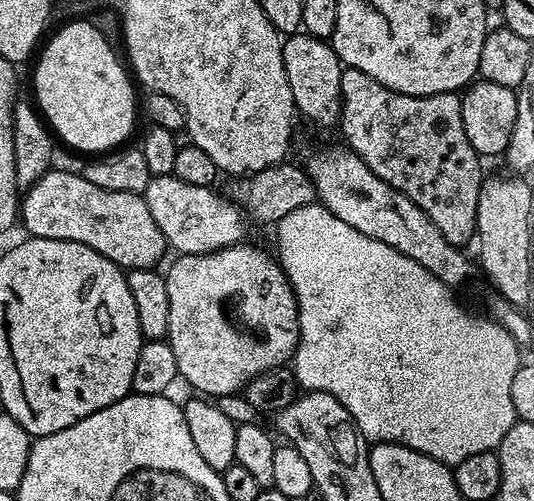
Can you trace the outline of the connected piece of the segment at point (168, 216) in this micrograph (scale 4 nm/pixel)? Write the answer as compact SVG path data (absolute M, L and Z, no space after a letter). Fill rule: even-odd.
M170 173L155 175L150 184L146 184L142 197L146 208L150 208L150 216L154 216L154 224L158 224L165 243L171 249L173 246L177 255L209 254L245 241L244 211L225 195L224 199L216 192L210 186L186 184L186 180L178 180Z

